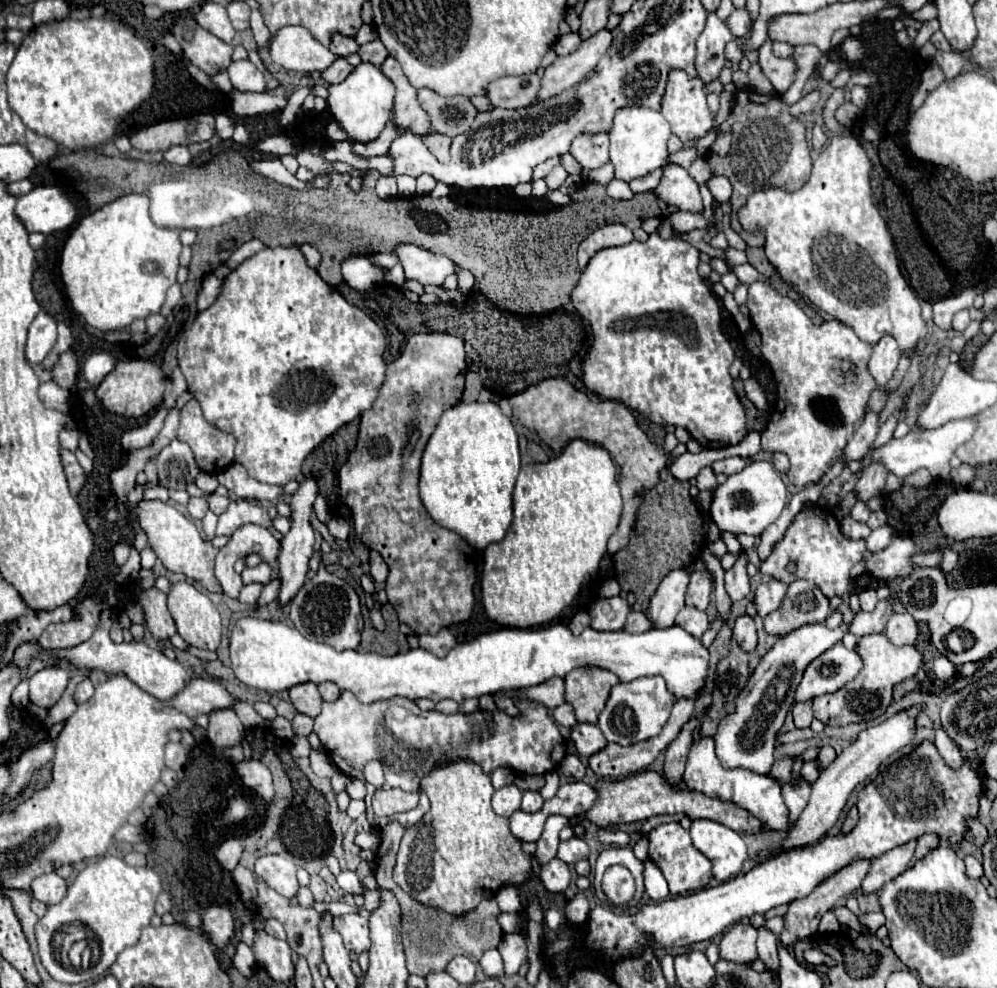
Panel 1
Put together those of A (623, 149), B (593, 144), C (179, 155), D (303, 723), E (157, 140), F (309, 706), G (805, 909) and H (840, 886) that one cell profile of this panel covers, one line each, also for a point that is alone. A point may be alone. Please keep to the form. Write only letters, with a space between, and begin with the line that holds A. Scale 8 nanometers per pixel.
A
B
C
D
E
F
G H

